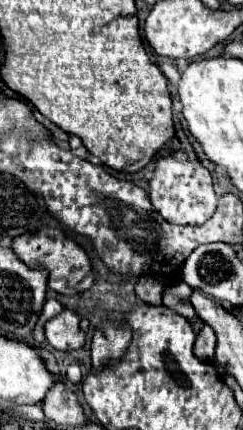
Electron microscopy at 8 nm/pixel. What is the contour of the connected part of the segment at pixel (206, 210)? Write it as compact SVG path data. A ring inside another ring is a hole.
M162 150L162 156L156 158L154 176L150 178L148 196L152 200L152 210L158 212L166 222L174 224L204 224L212 218L218 196L212 190L212 176L210 172L198 162L196 156L184 150Z

